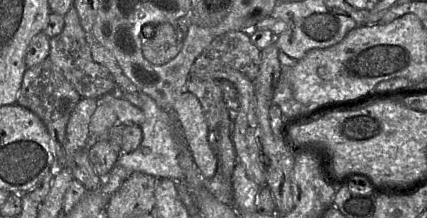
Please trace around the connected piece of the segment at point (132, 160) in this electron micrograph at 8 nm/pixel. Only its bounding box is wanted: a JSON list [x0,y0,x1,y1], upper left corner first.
[116,93,183,182]

